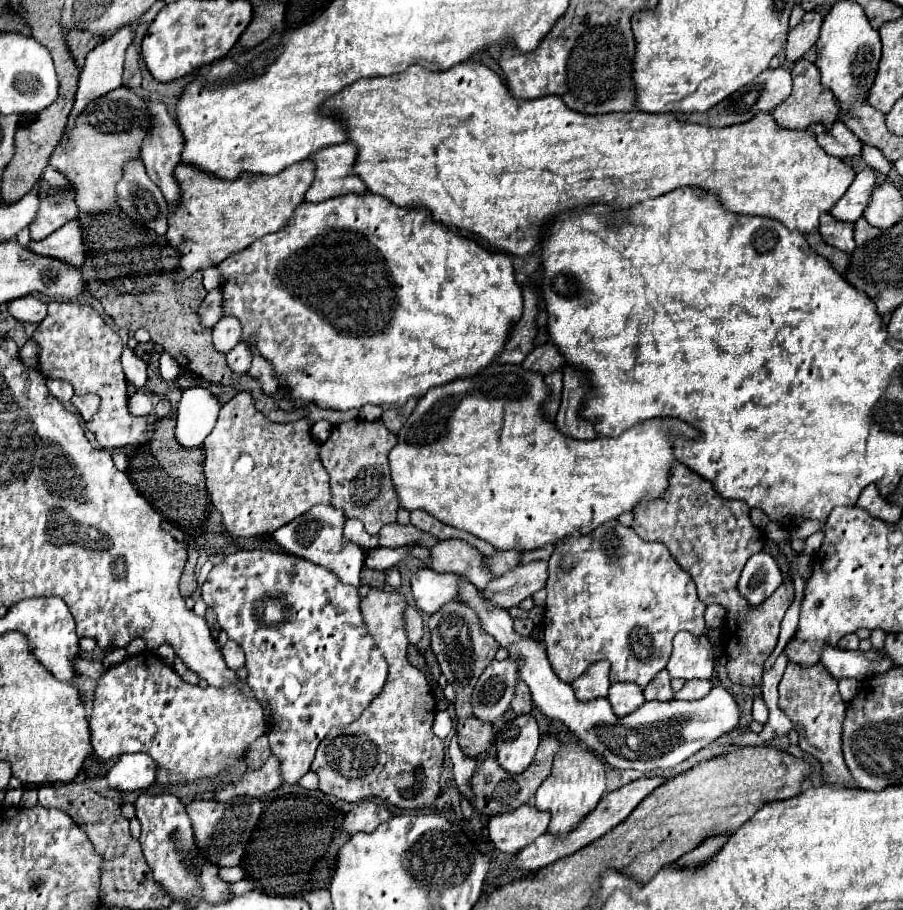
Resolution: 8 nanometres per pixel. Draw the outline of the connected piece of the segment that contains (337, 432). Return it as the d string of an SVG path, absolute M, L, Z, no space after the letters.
M357 418L333 426L331 436L321 446L321 462L331 476L333 506L343 510L347 518L361 520L369 534L377 534L385 524L395 522L397 516L399 502L387 462L387 454L395 444L397 436L381 422L365 422Z

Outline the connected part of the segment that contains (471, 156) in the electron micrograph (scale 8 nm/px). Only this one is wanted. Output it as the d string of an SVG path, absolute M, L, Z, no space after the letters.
M461 62L445 72L431 72L423 66L409 66L409 70L387 76L387 78L357 80L355 84L341 90L341 94L335 94L333 98L329 98L325 102L325 110L333 112L335 116L339 116L343 120L351 142L329 146L311 156L311 160L315 162L315 180L309 188L309 192L305 194L305 200L321 202L321 200L329 200L335 196L371 192L371 194L383 196L403 208L425 208L435 222L439 222L443 226L455 226L455 228L469 230L469 232L485 238L495 248L499 248L507 254L513 254L513 256L533 254L539 248L545 226L567 210L577 210L577 208L585 208L591 204L609 204L613 210L629 210L647 198L657 198L661 194L667 194L667 192L671 192L675 188L683 188L683 186L695 186L695 188L715 192L729 212L775 218L775 220L781 220L789 230L797 228L803 234L811 234L811 232L819 230L819 216L823 212L831 212L833 204L837 204L841 200L841 196L845 194L849 184L855 180L853 166L849 166L841 158L827 156L825 150L817 144L817 136L813 132L779 128L771 114L755 114L749 122L733 124L729 128L709 128L709 126L699 126L699 124L687 126L687 124L681 124L673 114L649 114L649 112L639 112L639 110L621 112L621 114L585 115L569 110L557 96L545 96L535 102L533 100L515 100L511 96L511 92L507 90L507 86L501 82L501 78L479 62Z

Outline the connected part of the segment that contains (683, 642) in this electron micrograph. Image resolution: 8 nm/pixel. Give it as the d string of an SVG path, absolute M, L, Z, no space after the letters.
M679 632L673 638L673 654L667 664L671 678L711 678L715 666L713 646L705 636L693 636L691 632Z

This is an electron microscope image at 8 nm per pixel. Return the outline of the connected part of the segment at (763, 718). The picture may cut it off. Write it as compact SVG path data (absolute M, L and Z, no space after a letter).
M759 696L754 697L753 707L752 707L752 716L755 721L761 722L762 724L765 724L767 722L768 708L764 700Z

